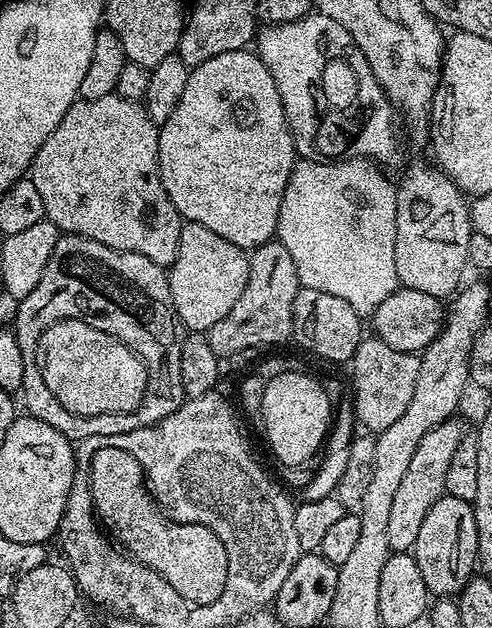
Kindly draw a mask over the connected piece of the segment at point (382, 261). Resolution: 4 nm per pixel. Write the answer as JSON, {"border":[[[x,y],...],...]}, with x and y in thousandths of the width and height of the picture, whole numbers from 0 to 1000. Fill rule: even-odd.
{"border":[[[746,252],[610,255],[589,274],[561,379],[589,401],[616,459],[689,471],[734,503],[754,503],[813,455],[801,427],[805,296]]]}

